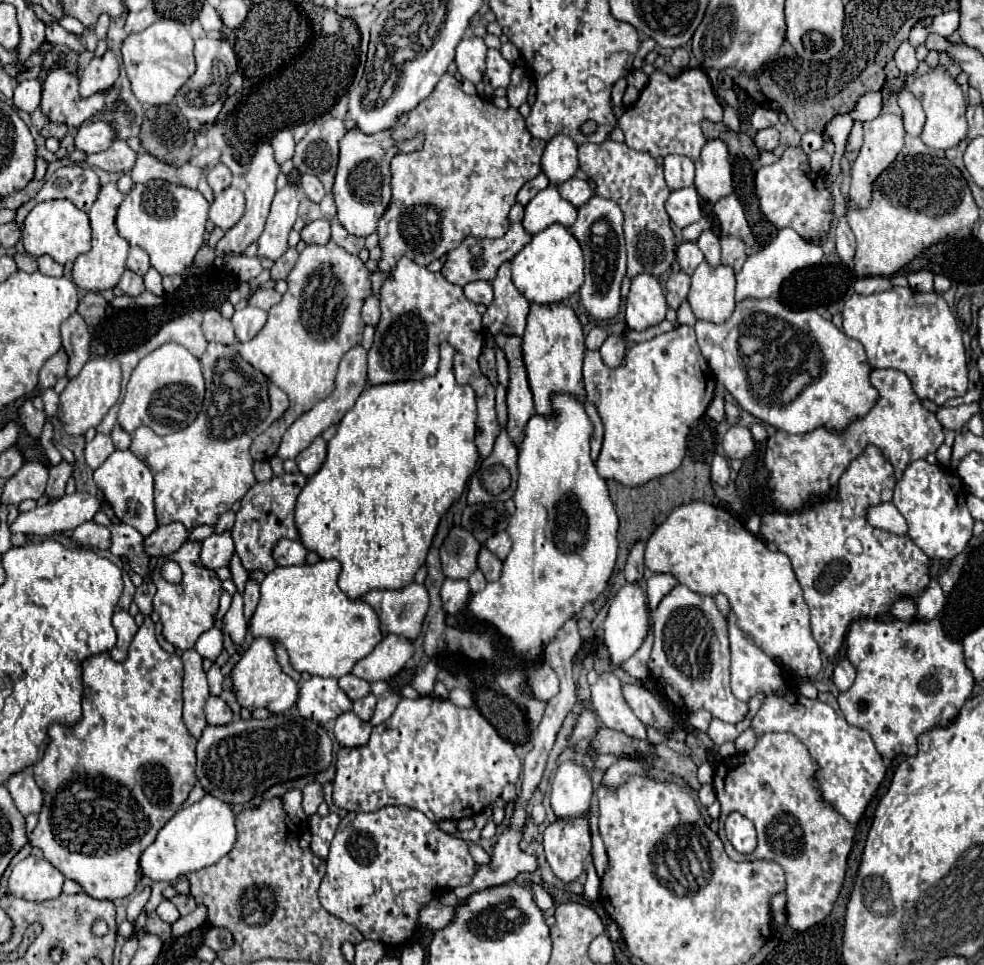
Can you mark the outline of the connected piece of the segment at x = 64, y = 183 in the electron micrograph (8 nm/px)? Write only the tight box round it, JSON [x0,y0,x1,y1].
[14,164,100,224]

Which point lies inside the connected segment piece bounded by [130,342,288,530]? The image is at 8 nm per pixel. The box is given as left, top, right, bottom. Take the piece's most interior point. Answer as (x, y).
(199, 472)

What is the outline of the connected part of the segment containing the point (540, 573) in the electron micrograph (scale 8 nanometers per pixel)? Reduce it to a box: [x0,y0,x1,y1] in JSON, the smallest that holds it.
[468,394,618,664]

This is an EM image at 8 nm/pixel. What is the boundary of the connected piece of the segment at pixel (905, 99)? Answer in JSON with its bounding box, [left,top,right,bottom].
[886,78,926,136]

